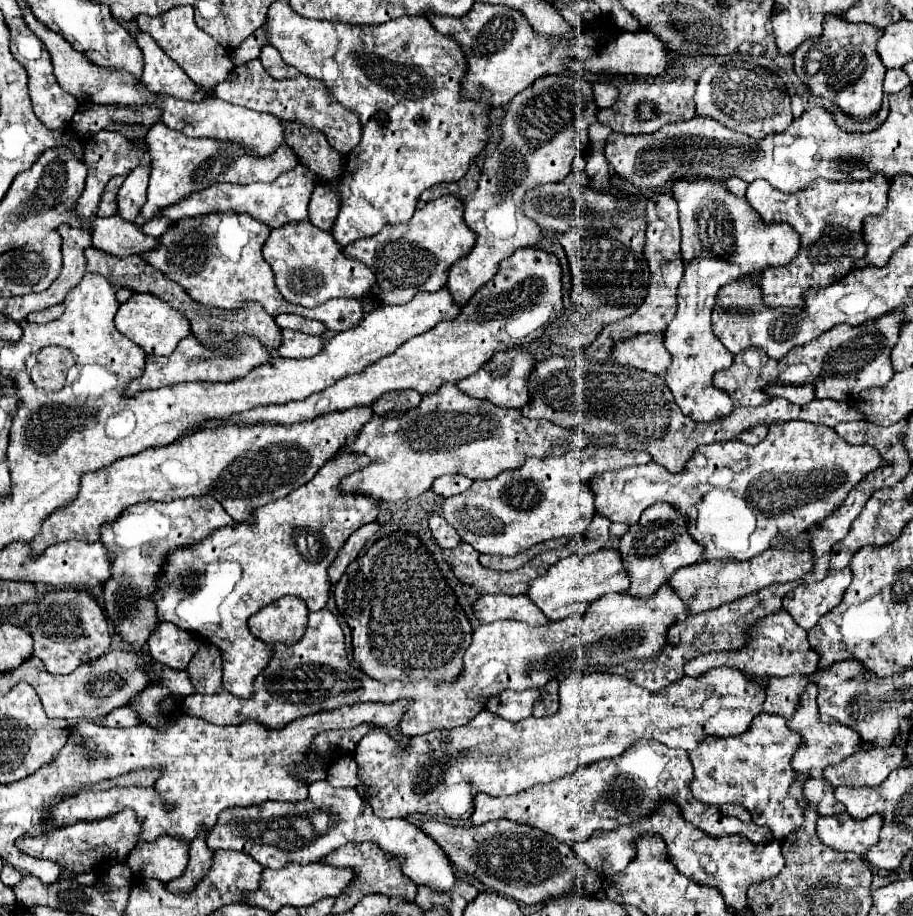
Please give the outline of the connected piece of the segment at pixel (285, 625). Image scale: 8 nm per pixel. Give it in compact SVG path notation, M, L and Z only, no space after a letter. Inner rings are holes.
M280 597L250 617L250 633L264 643L294 643L302 637L308 607L298 597Z

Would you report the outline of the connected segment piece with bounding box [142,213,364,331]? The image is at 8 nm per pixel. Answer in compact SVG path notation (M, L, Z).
M216 213L204 217L192 217L188 221L178 221L162 237L158 249L144 253L142 257L156 265L168 279L180 283L188 295L208 307L234 309L244 301L258 301L270 315L296 313L308 319L322 321L330 331L344 331L356 325L364 311L358 299L330 299L314 309L290 303L282 297L274 283L274 273L266 259L262 257L262 245L268 239L268 225L236 213Z

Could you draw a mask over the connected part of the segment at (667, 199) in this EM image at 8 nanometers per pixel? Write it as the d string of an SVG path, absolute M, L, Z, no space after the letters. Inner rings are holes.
M656 193L648 199L646 209L646 245L644 245L644 257L648 261L648 267L652 271L652 283L648 287L648 295L642 301L642 305L628 315L626 319L618 323L610 323L602 329L602 333L584 349L584 357L590 361L606 361L608 353L612 349L612 341L620 337L630 337L632 333L660 333L668 327L676 313L676 289L680 283L680 277L684 273L682 257L680 257L680 225L678 225L678 205L676 199L672 199L670 193Z

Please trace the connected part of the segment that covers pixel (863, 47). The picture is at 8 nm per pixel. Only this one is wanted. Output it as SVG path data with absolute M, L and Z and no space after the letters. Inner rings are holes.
M832 15L828 17L828 21L824 21L824 33L820 41L804 41L804 45L796 49L794 71L814 97L828 99L846 117L864 121L876 115L882 107L882 81L886 67L882 65L876 51L880 33L880 27L868 23L846 25L842 19ZM838 55L846 55L846 59L836 59Z

